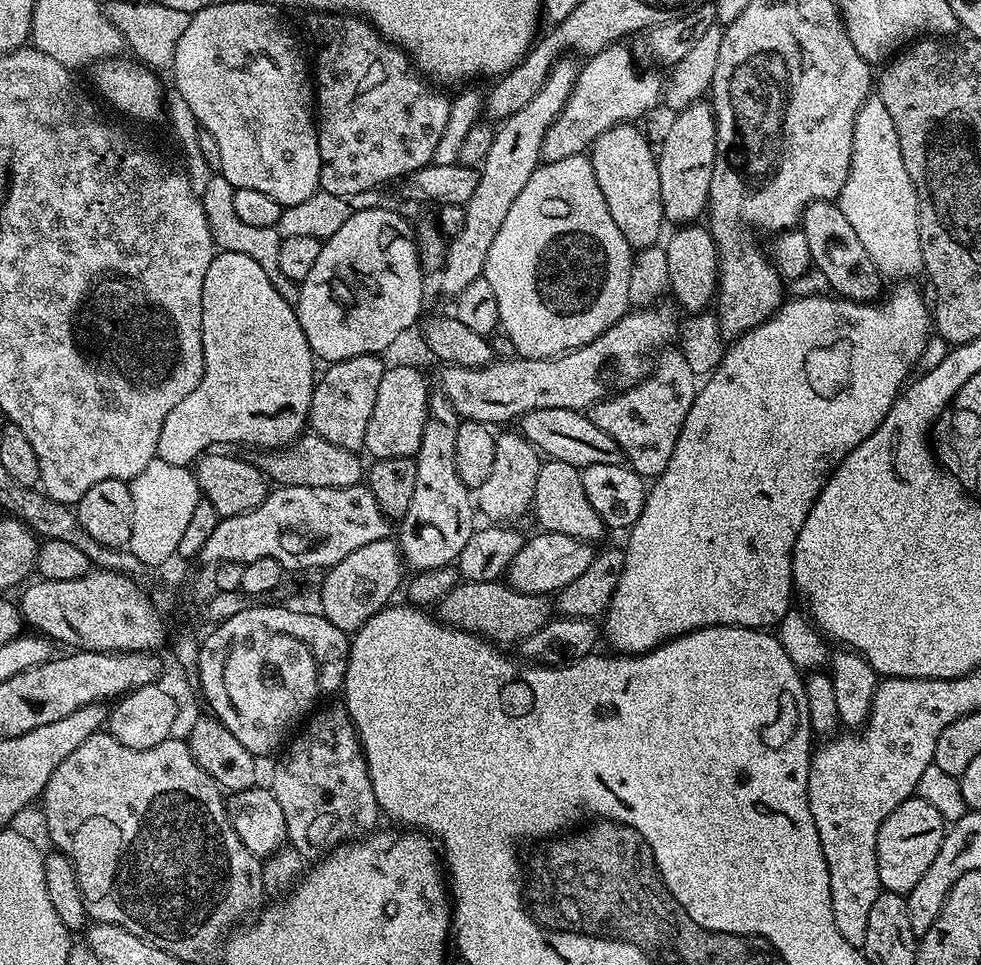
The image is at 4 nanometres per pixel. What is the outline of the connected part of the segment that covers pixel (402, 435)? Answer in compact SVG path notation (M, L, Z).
M400 364L397 368L385 367L382 383L378 386L378 398L374 401L374 414L370 414L370 426L366 426L363 451L377 460L415 457L428 421L429 395L430 387L418 369L408 364Z

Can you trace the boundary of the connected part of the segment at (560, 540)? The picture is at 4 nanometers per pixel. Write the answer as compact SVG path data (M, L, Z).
M543 530L537 533L537 536L529 535L522 550L514 554L514 562L510 562L506 573L506 583L531 596L548 596L559 592L562 586L570 586L574 578L579 578L586 571L586 566L590 566L592 561L594 548L591 543L567 537L566 534Z

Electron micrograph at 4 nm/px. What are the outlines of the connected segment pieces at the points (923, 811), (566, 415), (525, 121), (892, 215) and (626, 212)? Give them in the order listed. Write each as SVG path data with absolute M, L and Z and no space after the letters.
M919 798L904 800L882 822L876 835L876 857L878 858L878 878L880 887L885 892L893 892L907 897L914 886L930 870L930 862L934 862L934 854L944 841L946 821L942 814Z
M534 410L519 417L518 432L529 441L540 454L547 459L558 462L570 462L570 466L581 470L599 464L619 464L622 453L618 442L606 434L606 430L598 430L594 422L584 412L574 410Z
M572 58L560 59L550 70L542 90L538 90L538 94L534 94L534 98L530 98L530 102L526 102L526 106L522 106L518 114L506 118L495 129L496 137L479 169L478 187L474 189L470 202L463 205L465 221L462 222L462 230L447 241L448 253L444 259L444 267L438 273L442 295L455 298L462 294L462 290L466 290L470 281L484 275L490 246L502 227L506 210L514 206L514 198L518 198L526 182L530 182L530 174L534 174L534 170L540 167L540 151L546 138L546 130L550 130L554 118L558 118L574 90L578 71L578 64L575 62L577 63Z
M875 94L869 95L856 115L852 131L850 174L846 178L846 186L842 186L838 203L842 214L846 214L851 228L858 233L858 239L862 241L866 254L874 258L874 266L878 266L882 276L890 280L891 278L910 280L916 278L912 276L921 275L923 264L918 194L914 190L914 182L910 182L910 174L906 174L906 162L902 162L902 146L898 146L898 130L894 130L890 113Z
M635 123L619 124L603 132L595 140L590 149L590 159L594 166L594 178L598 178L598 186L602 190L602 198L606 198L606 206L610 206L610 218L618 225L618 230L631 244L633 249L641 250L655 245L660 239L660 227L665 227L666 221L662 210L662 194L658 186L658 170L656 169L657 153L648 145L648 140L636 129Z

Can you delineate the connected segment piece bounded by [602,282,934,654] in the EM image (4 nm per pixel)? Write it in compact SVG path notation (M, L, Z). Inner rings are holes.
M897 283L897 288L892 293L889 291L882 302L870 304L855 304L853 300L837 298L832 294L795 297L781 304L769 320L750 329L743 336L735 337L725 347L724 357L718 367L699 385L694 402L690 406L690 414L686 414L686 422L682 422L682 434L678 434L674 454L670 454L670 466L666 466L664 473L651 481L642 514L627 533L629 536L628 544L626 543L624 548L622 574L608 603L608 611L602 617L603 639L609 640L616 647L613 649L617 653L648 652L651 648L668 643L675 636L697 632L699 628L730 626L768 630L779 624L783 616L789 612L793 607L792 596L794 597L792 551L794 542L802 530L802 522L806 522L806 514L810 514L818 494L822 494L836 467L861 442L870 438L874 430L878 430L890 406L900 395L906 381L913 375L912 367L916 368L919 365L923 350L933 335L934 316L930 311L929 301L927 304L920 297L920 292L914 284Z

